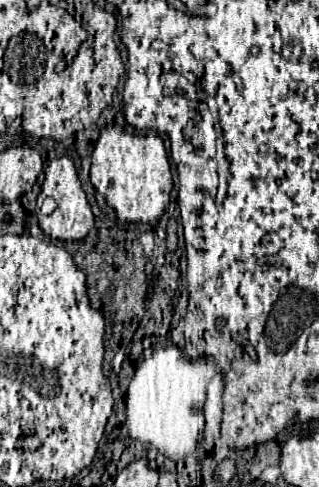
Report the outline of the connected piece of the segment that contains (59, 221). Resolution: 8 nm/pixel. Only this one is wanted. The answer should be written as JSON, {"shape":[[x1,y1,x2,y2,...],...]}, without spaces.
{"shape":[[59,157,55,161,51,161,45,169,45,183,41,187,41,195,39,195,39,203,41,199,45,199,47,195,53,195,57,199,57,209,51,215,43,215,41,211,37,211,37,219,39,219,39,227,41,231,51,237,51,239,59,239,59,241,79,241,83,237,89,235,89,231,95,225,95,217,91,213,91,207,87,203,87,197,81,189,81,181,77,177,77,169,73,165,73,161,69,157]]}

